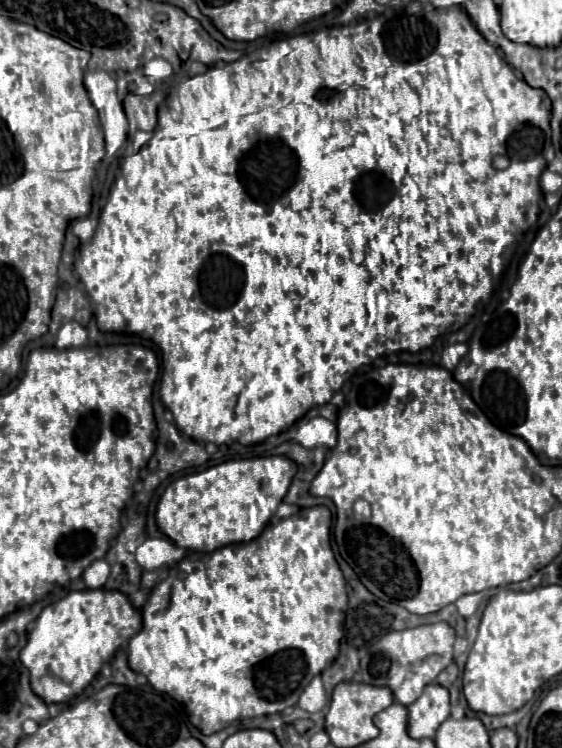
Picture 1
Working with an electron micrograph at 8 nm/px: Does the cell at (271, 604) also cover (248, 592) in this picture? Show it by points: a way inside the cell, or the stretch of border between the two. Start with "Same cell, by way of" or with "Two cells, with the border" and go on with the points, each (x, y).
Same cell, by way of (258, 600)

